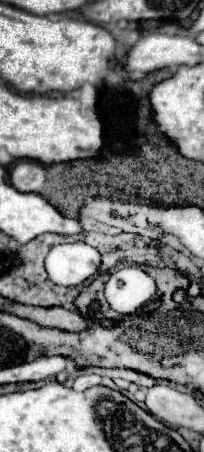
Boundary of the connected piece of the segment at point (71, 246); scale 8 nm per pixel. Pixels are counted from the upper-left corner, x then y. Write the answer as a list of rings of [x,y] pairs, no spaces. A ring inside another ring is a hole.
[[[63,243],[45,257],[45,271],[55,285],[75,287],[97,273],[101,253],[87,243]]]

